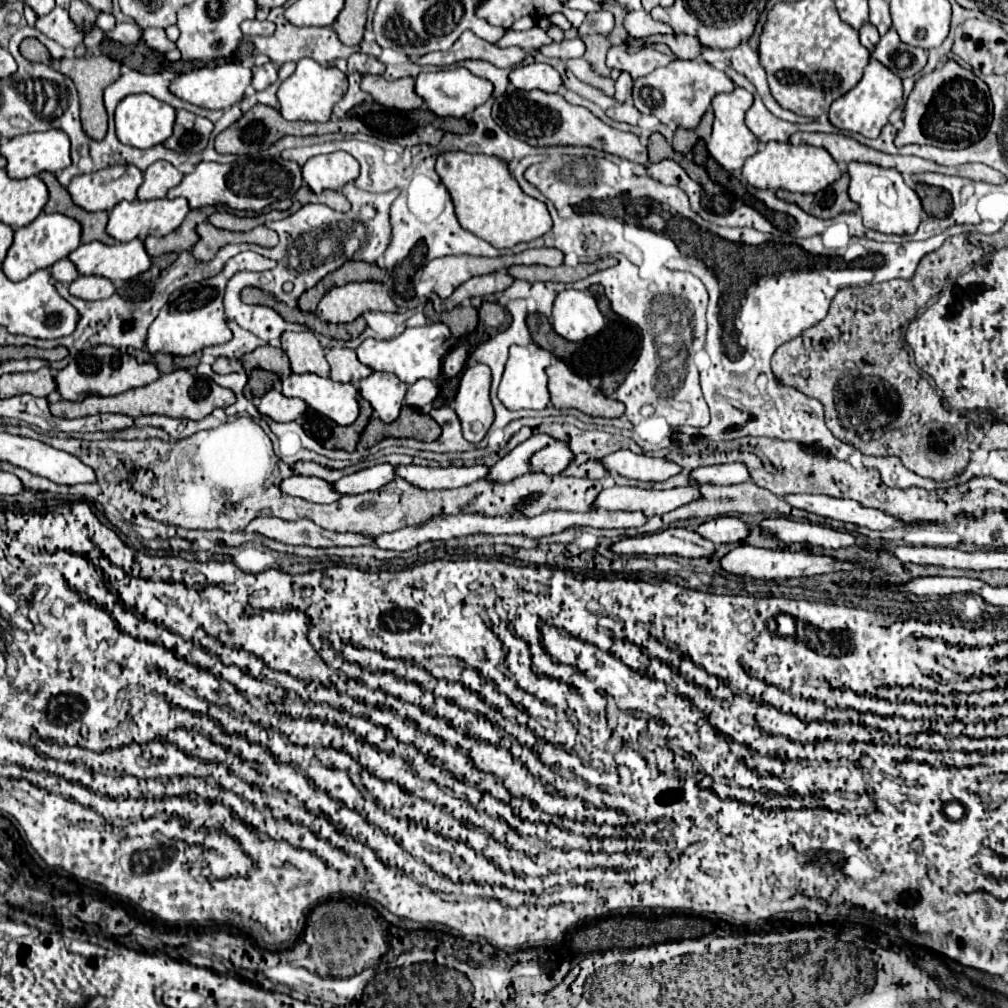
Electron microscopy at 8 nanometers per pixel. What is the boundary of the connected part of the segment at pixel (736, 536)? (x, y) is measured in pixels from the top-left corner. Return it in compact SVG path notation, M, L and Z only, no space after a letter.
M717 516L713 520L707 520L693 528L701 538L711 540L713 544L725 544L725 542L737 542L747 536L747 526L733 516Z

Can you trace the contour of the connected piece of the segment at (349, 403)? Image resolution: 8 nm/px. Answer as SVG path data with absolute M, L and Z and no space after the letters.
M291 374L283 378L281 388L287 398L301 398L339 426L353 424L359 414L357 388L353 384L339 384L317 374Z

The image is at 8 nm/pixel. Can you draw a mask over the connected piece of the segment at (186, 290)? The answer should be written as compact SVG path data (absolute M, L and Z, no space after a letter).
M241 252L241 254L233 256L215 278L207 278L199 284L187 284L181 290L175 290L169 296L169 302L159 310L157 318L149 326L147 350L151 354L163 352L163 354L173 354L173 356L191 356L207 346L217 346L217 344L229 342L233 334L223 316L223 292L225 292L227 280L237 270L253 268L255 272L263 272L263 270L275 268L275 266L277 266L277 262L271 258L265 258L255 252Z

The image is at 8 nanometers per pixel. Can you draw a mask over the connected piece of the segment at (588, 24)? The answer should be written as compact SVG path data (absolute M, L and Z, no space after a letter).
M591 12L587 14L585 22L579 28L579 34L597 34L597 32L611 32L613 30L613 14L609 12Z

